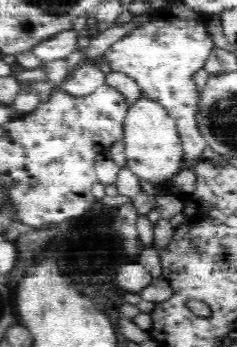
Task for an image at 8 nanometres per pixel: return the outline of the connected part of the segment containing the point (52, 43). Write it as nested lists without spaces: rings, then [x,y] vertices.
[[[71,27],[57,32],[46,38],[43,42],[31,48],[42,62],[49,62],[55,59],[65,59],[71,52],[78,49],[79,38],[83,32],[78,32]]]

